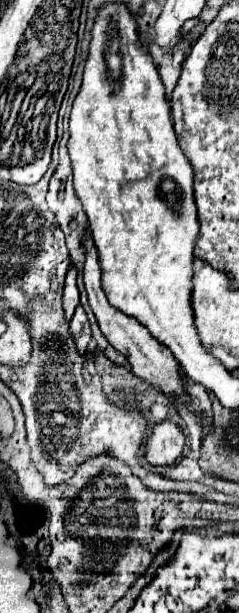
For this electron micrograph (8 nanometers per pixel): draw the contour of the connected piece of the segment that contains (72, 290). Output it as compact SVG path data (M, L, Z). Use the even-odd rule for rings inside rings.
M72 267L66 275L66 287L64 287L64 311L66 311L66 319L72 317L78 301L80 301L80 293L78 293L78 285L76 285L76 277L78 277L78 269Z

